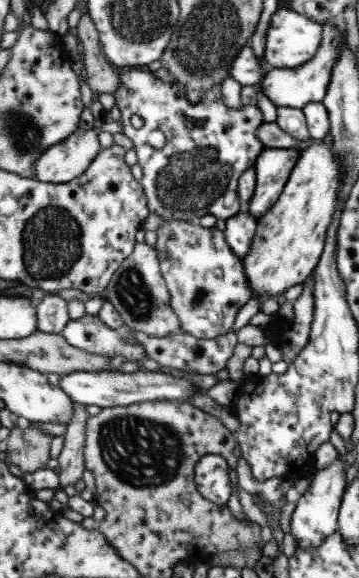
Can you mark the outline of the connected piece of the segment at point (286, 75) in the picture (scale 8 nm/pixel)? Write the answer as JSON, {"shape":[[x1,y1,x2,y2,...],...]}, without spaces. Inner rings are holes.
{"shape":[[333,19,321,22,321,36,316,53,302,65,288,69,272,68,263,75,260,81,261,93,267,97,275,107,302,109,310,102,321,102,329,84,332,66,339,58,343,37,335,26]]}

